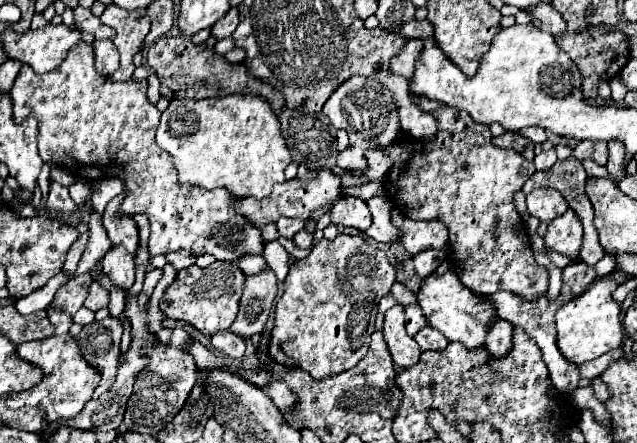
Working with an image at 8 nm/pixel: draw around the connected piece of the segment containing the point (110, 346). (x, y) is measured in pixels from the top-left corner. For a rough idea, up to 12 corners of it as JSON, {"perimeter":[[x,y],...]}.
{"perimeter":[[110,316],[76,336],[82,356],[102,372],[100,398],[114,382],[122,324]]}

